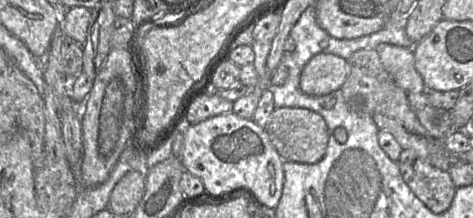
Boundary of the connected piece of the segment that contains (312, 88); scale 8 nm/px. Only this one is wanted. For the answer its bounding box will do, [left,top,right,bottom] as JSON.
[299,53,348,96]

